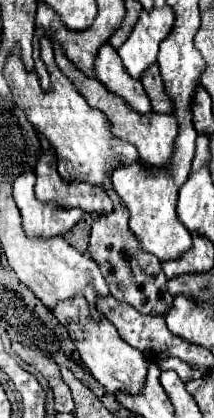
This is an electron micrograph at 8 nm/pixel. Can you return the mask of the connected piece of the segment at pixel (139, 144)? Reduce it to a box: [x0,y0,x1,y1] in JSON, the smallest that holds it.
[53,44,179,166]

